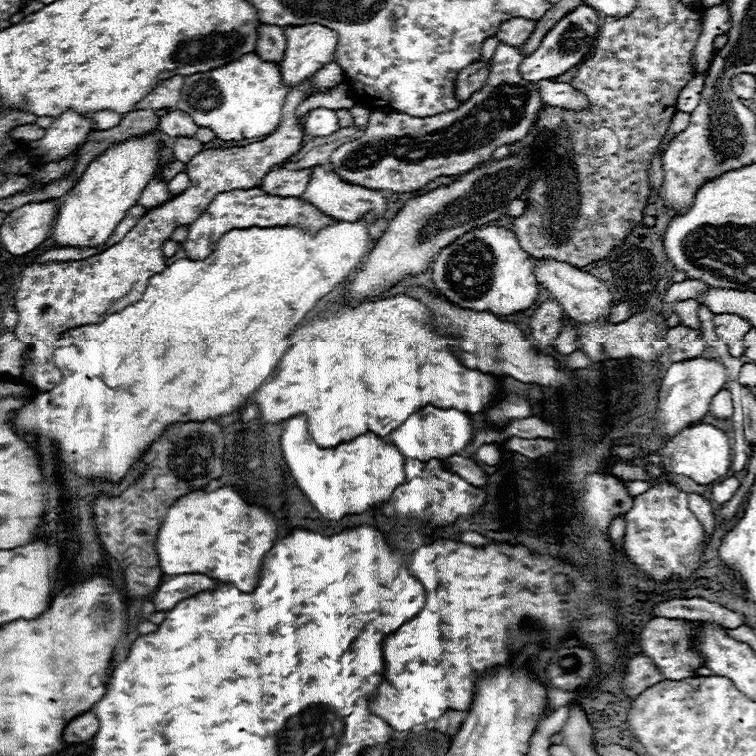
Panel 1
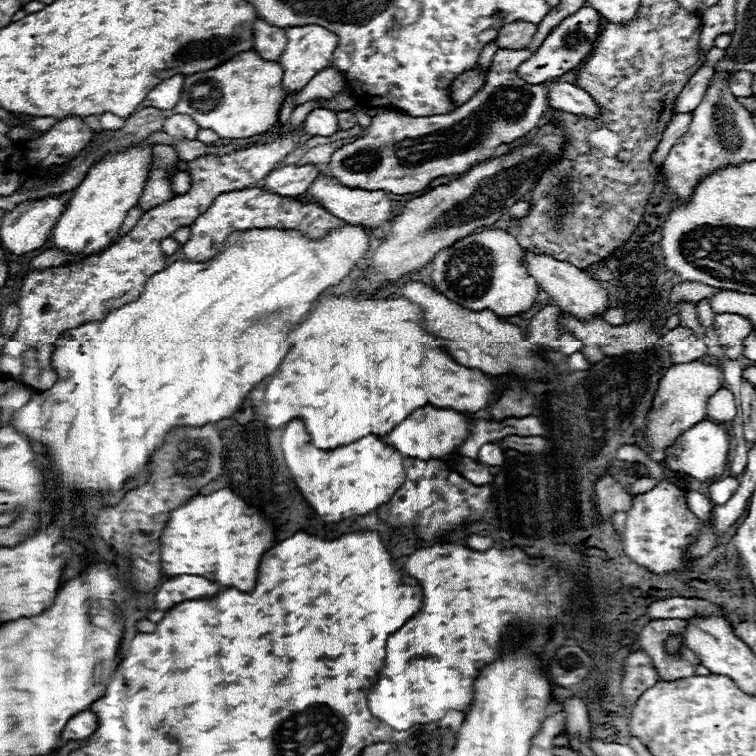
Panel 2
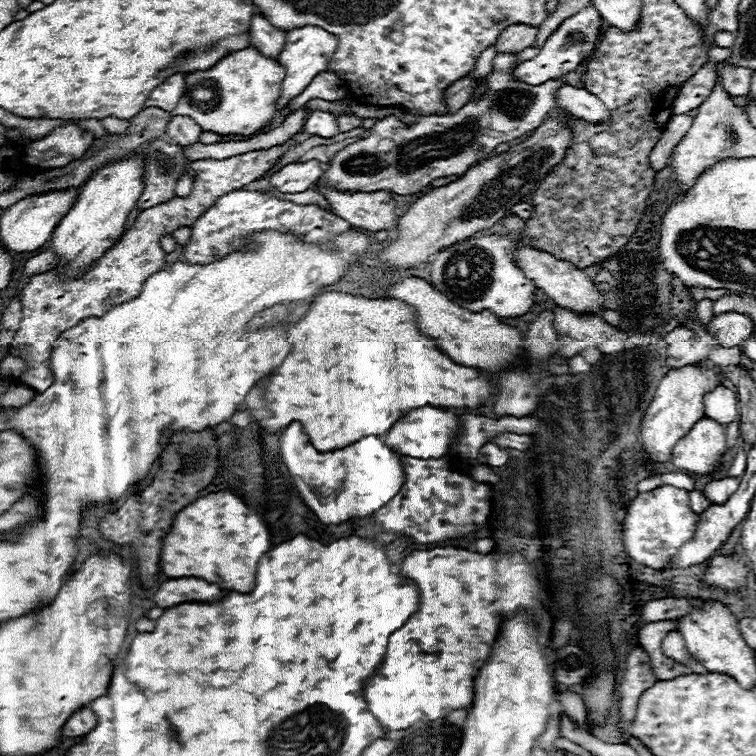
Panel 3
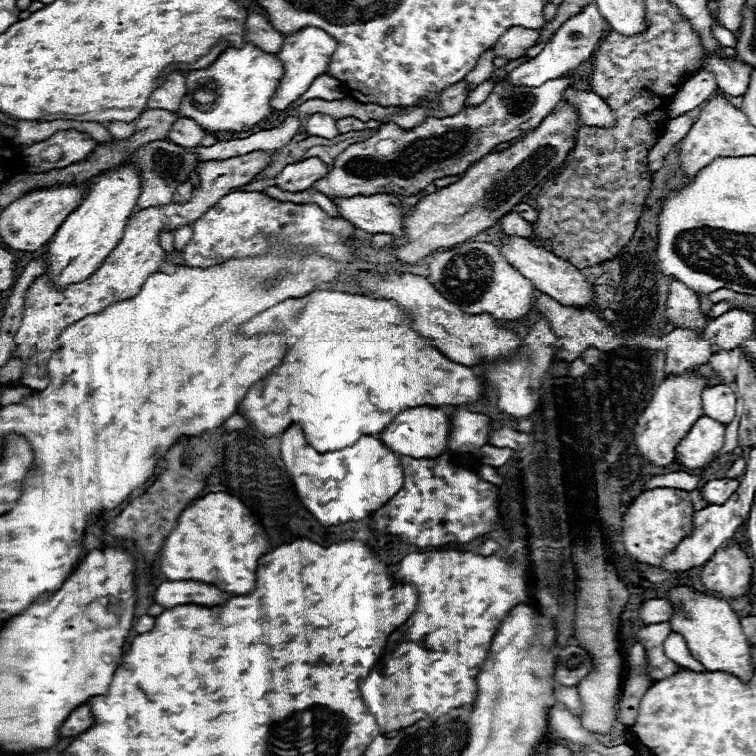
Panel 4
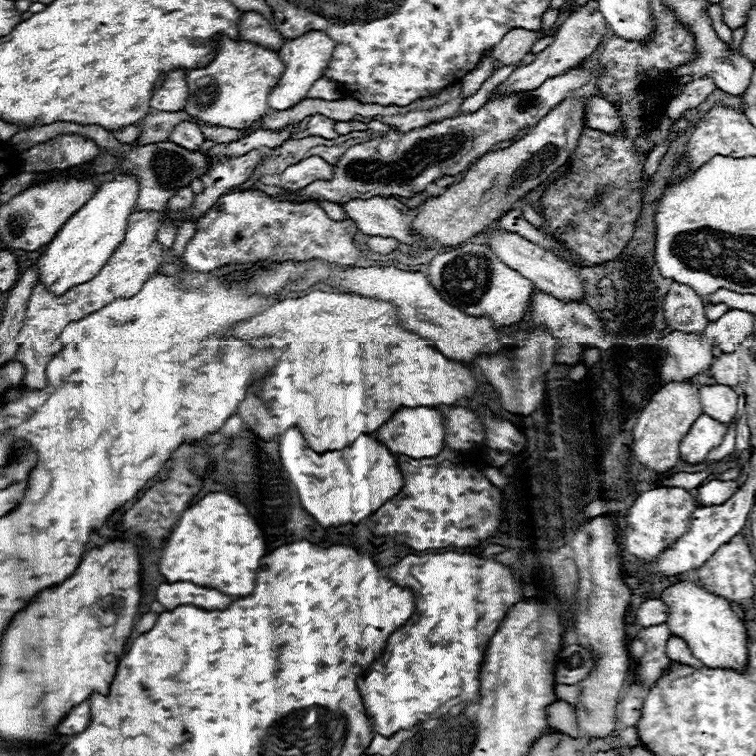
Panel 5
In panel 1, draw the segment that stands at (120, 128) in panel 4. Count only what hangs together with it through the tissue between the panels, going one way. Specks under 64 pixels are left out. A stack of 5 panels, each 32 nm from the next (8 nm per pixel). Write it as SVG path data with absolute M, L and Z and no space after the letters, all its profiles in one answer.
M104 110L102 114L90 114L90 116L96 120L96 124L98 124L100 130L114 128L114 126L118 126L120 120L122 120L118 114L114 114L114 112L110 112L110 110Z

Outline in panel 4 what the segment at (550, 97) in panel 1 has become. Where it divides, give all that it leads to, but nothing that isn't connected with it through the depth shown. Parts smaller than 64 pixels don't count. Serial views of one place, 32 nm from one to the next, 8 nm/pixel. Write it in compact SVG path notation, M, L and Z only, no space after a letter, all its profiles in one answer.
M566 90L564 102L574 104L578 110L578 116L586 126L598 126L598 128L612 128L616 124L614 112L610 106L598 96L598 94L586 94L586 92L576 92L576 90Z

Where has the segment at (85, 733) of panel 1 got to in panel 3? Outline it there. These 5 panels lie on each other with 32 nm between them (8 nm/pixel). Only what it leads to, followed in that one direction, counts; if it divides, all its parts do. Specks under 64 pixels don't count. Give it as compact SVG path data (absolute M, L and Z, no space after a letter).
M89 707L76 710L66 724L62 726L62 736L64 738L80 738L82 734L88 734L96 726L96 718Z

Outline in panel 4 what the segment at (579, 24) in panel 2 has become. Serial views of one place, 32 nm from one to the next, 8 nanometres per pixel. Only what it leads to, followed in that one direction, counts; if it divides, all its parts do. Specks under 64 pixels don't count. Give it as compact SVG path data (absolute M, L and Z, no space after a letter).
M590 2L586 8L582 8L574 16L570 16L556 30L556 34L550 38L546 48L536 58L532 58L530 62L524 62L518 68L514 68L508 82L514 84L514 86L534 86L536 88L550 78L558 78L562 74L568 74L570 70L578 68L584 60L588 60L594 54L594 50L604 40L604 36L606 36L606 22L604 22L602 14L598 12L598 6L594 2Z

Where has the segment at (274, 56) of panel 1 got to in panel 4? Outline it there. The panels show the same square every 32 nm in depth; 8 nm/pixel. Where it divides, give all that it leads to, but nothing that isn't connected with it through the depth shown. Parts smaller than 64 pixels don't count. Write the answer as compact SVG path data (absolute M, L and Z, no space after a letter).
M250 12L246 18L246 30L244 36L248 42L252 42L254 46L270 52L270 54L278 54L284 46L284 34L280 34L262 14L258 12Z

